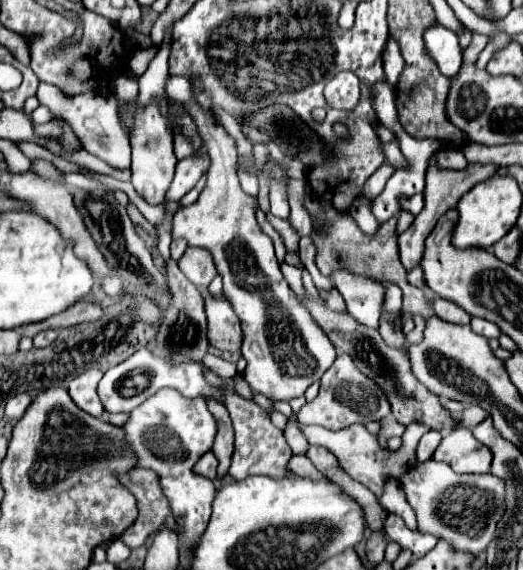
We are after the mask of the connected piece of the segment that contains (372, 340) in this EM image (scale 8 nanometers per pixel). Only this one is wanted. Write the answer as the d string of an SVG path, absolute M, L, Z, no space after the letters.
M289 250L285 256L285 262L295 264L301 272L303 272L303 288L305 294L297 296L297 300L309 310L309 314L313 316L313 320L321 326L321 330L327 334L327 338L333 342L333 346L339 352L347 352L349 356L353 356L357 360L357 366L363 374L367 374L373 382L377 382L381 386L381 390L385 390L389 402L391 402L391 412L395 416L397 422L401 424L411 424L411 422L421 422L433 430L441 430L441 428L455 428L455 420L449 412L445 412L439 404L439 398L435 394L431 394L425 386L421 386L421 382L417 382L411 366L409 366L409 358L407 354L403 354L401 350L389 348L383 338L379 336L377 328L369 328L365 324L359 324L353 316L349 314L337 314L335 310L329 310L329 306L325 306L325 302L321 302L321 294L315 288L311 274L307 272L307 268L303 266L299 252L297 250Z

